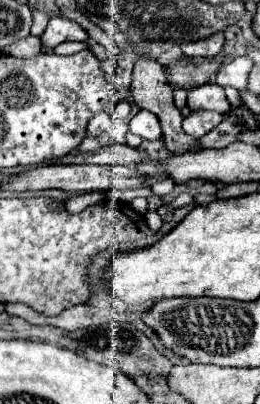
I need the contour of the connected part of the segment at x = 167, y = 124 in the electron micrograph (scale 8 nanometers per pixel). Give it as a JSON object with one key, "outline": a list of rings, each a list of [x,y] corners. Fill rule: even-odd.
{"outline":[[[154,58],[150,60],[138,60],[134,66],[134,74],[132,74],[132,84],[130,84],[130,94],[132,94],[132,102],[138,108],[150,110],[152,114],[158,116],[160,126],[162,126],[162,140],[168,148],[170,154],[186,154],[186,152],[194,152],[194,150],[202,150],[202,146],[198,146],[198,140],[190,138],[188,134],[184,134],[182,130],[182,114],[180,110],[174,106],[172,102],[172,86],[166,84],[166,66],[158,64]]]}

